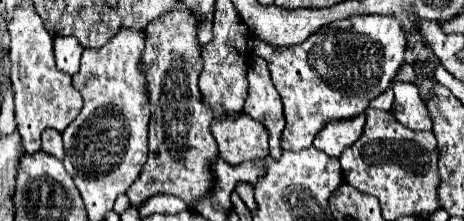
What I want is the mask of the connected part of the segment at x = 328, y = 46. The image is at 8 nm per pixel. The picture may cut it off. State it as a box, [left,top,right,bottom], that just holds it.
[248,16,406,152]

